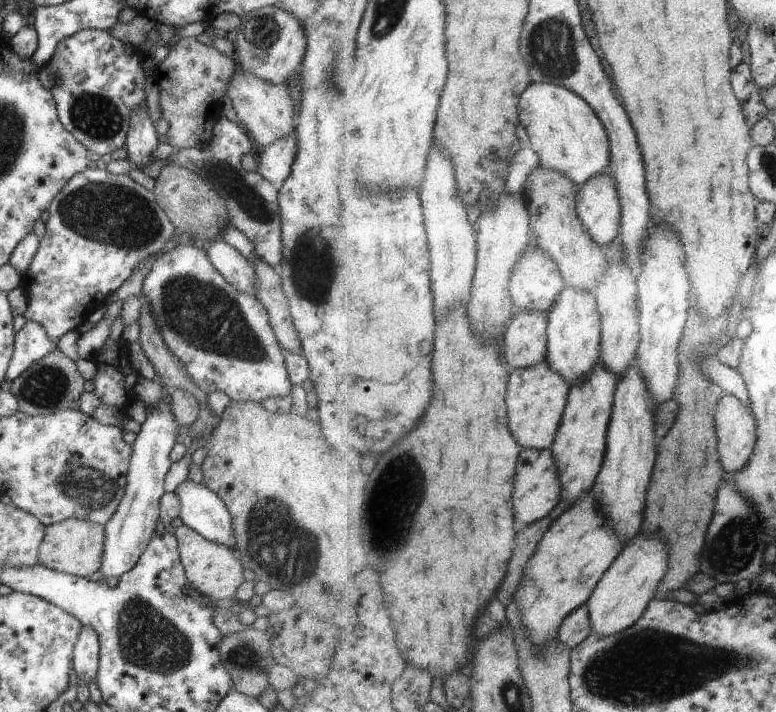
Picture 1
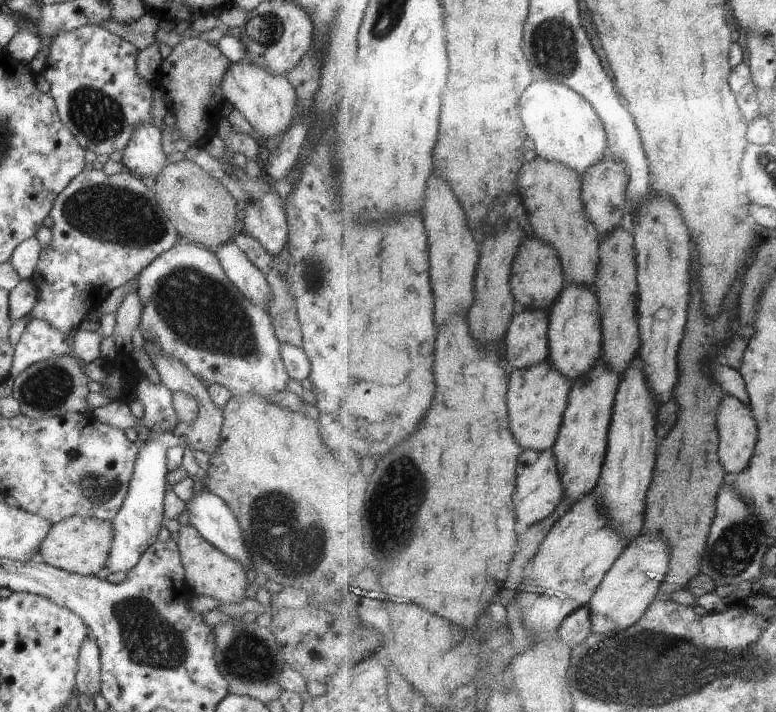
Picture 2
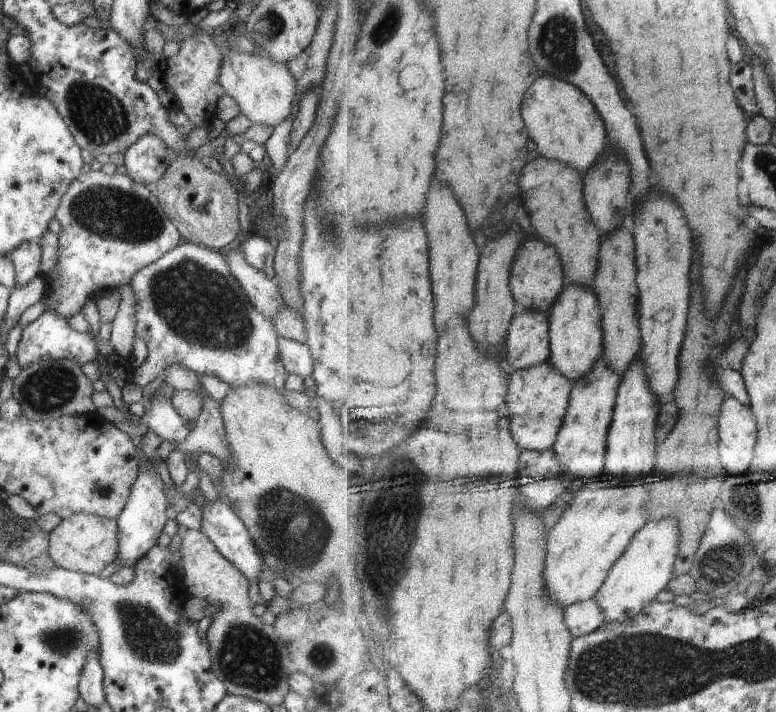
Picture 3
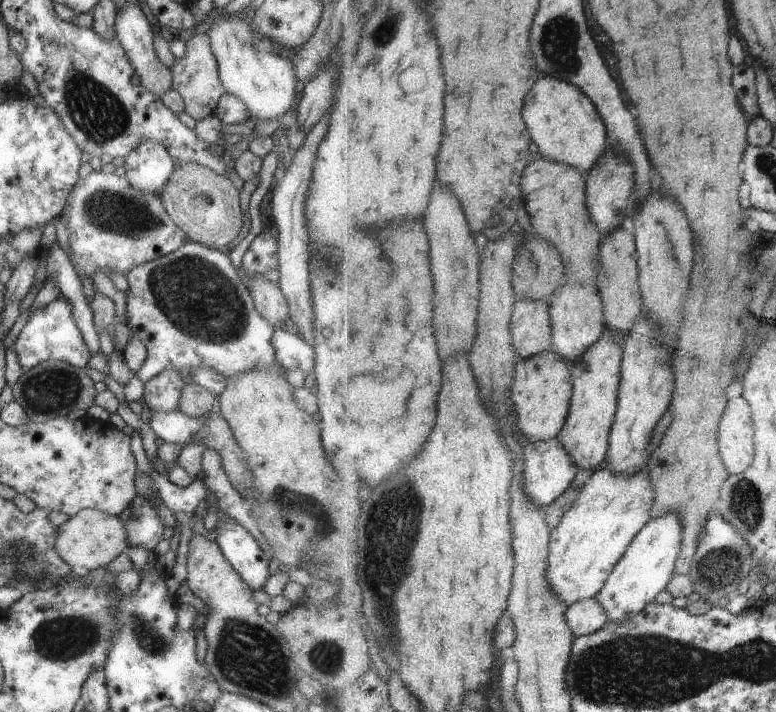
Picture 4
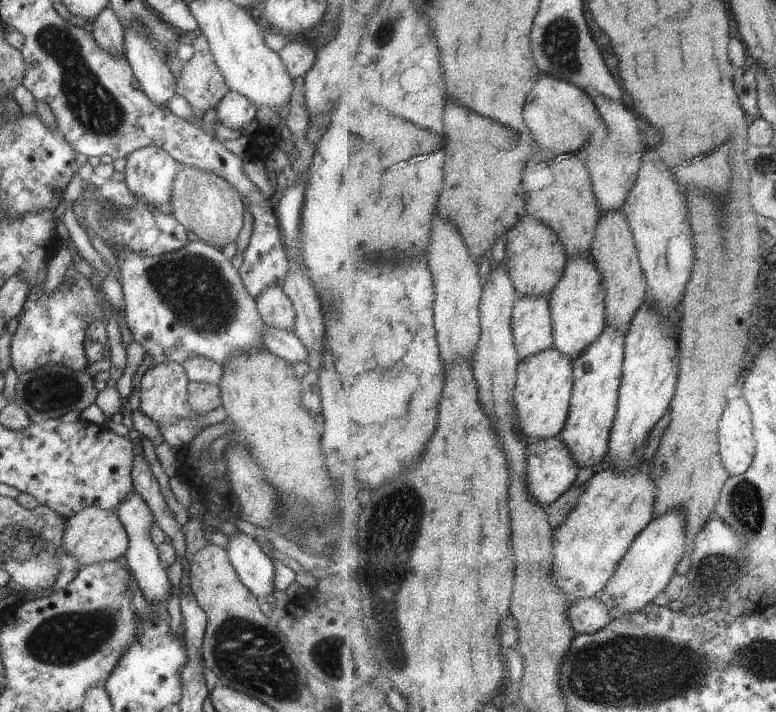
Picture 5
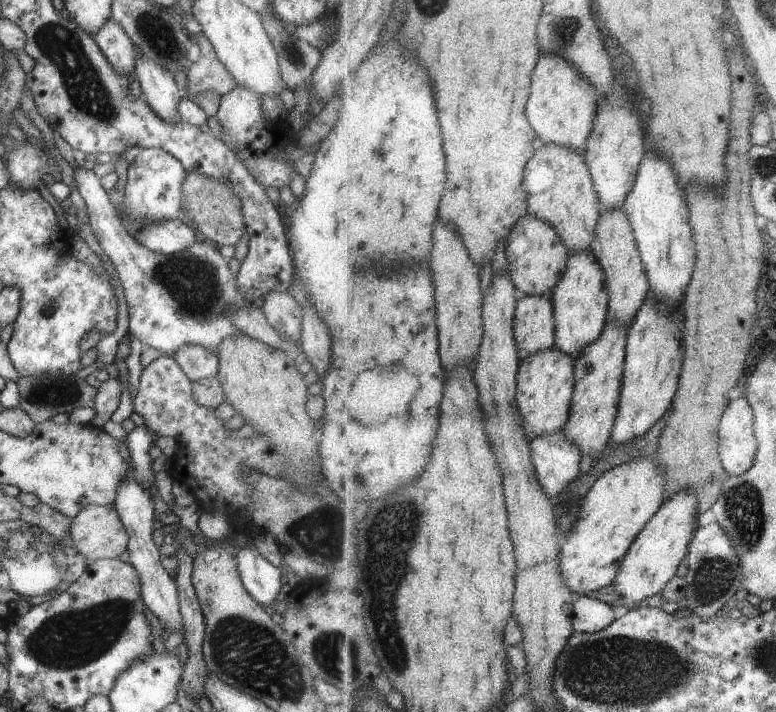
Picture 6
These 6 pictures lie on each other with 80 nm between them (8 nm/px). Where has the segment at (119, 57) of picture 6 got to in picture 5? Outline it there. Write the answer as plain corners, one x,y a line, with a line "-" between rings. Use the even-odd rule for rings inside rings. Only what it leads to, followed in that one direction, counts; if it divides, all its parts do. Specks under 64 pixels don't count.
111,6
101,8
101,12
95,16
95,21
91,24
89,31
93,40
101,46
105,52
111,54
123,53
123,22
117,14
111,10

